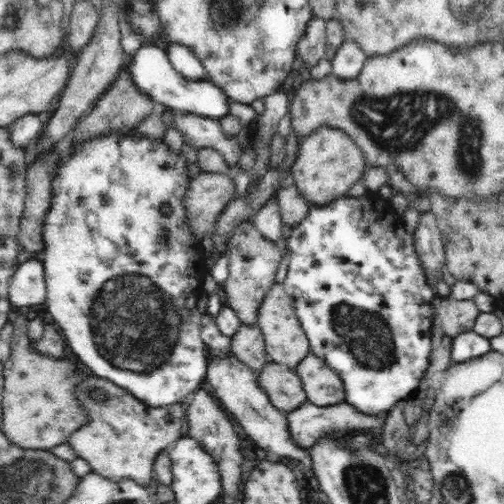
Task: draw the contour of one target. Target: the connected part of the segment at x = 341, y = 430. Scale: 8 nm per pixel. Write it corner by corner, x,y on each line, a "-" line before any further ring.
306,401
300,408
287,413
287,421
291,437
302,447
310,448
322,439
322,436
336,435
343,437
354,431
366,431
370,435
377,437
382,435
386,414
366,415
360,412
346,401
340,404
334,404
326,407
317,406
310,401

